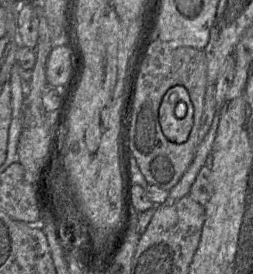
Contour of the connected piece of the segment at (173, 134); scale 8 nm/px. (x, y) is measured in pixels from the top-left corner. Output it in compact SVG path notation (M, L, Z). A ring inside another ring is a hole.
M182 85L171 87L159 108L159 121L166 138L178 144L185 142L193 127L193 113L187 89Z

